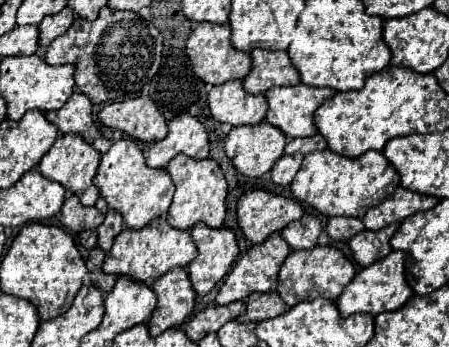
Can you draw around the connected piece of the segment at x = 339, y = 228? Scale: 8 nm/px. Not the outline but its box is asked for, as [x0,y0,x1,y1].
[325,217,365,241]

